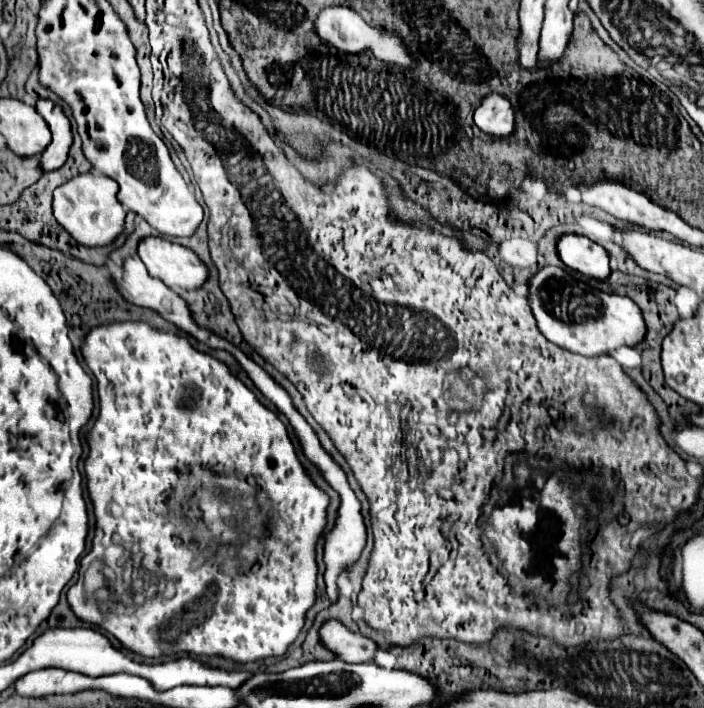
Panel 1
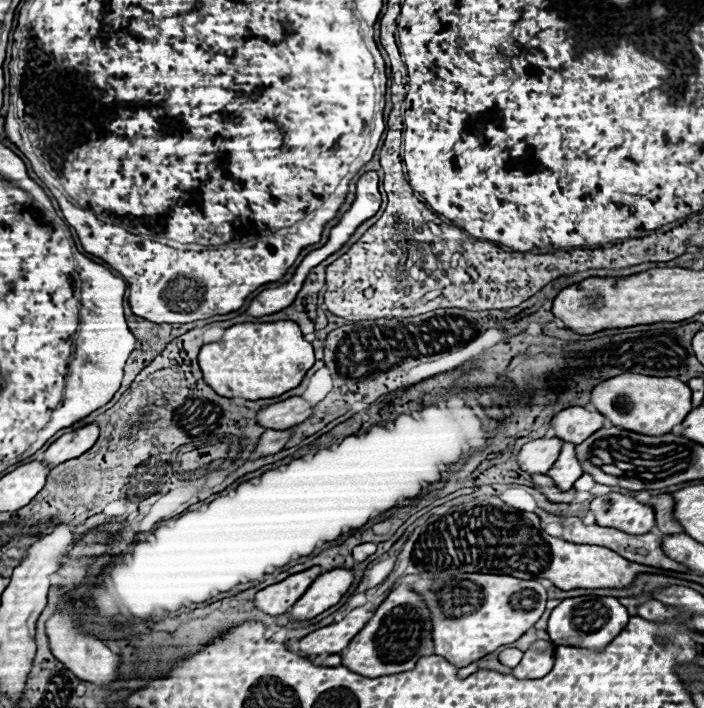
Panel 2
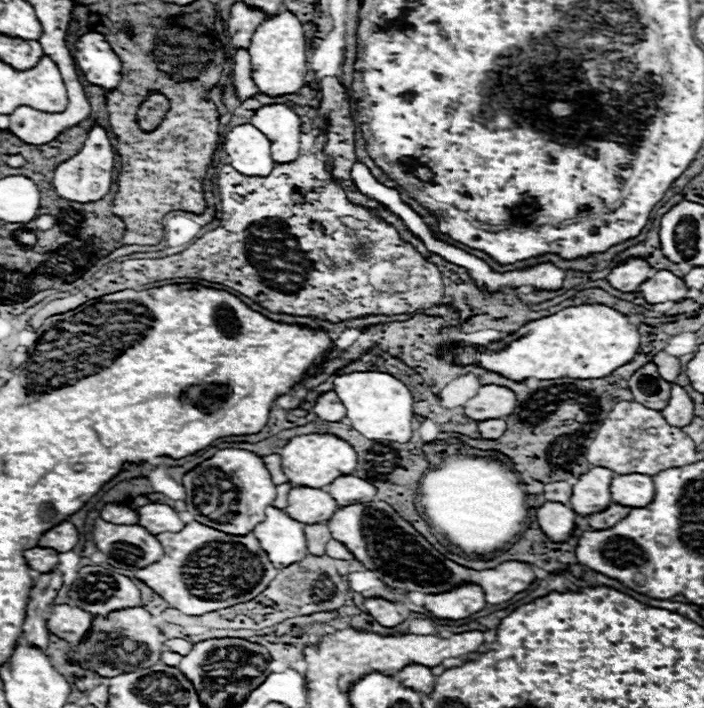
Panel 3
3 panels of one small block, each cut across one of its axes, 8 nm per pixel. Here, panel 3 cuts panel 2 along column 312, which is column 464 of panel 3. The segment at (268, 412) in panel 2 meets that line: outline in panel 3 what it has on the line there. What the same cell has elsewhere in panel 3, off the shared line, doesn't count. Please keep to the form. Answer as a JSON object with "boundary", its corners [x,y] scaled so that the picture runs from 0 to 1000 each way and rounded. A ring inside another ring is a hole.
{"boundary":[[[685,545],[673,562],[659,571],[659,579],[668,590],[699,593],[719,590],[733,573],[733,556],[719,545]]]}

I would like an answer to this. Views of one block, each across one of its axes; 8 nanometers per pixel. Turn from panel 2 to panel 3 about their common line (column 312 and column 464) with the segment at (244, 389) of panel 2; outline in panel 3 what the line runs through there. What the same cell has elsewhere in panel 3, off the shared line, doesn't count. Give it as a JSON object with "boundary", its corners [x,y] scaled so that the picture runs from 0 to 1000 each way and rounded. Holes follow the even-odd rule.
{"boundary":[[[827,429],[801,435],[784,446],[744,458],[736,469],[713,480],[710,486],[690,489],[688,497],[659,492],[651,500],[653,514],[685,514],[690,523],[716,528],[724,537],[741,534],[858,534],[875,520],[892,514],[909,492],[909,469],[898,463],[892,446],[858,432]]]}

